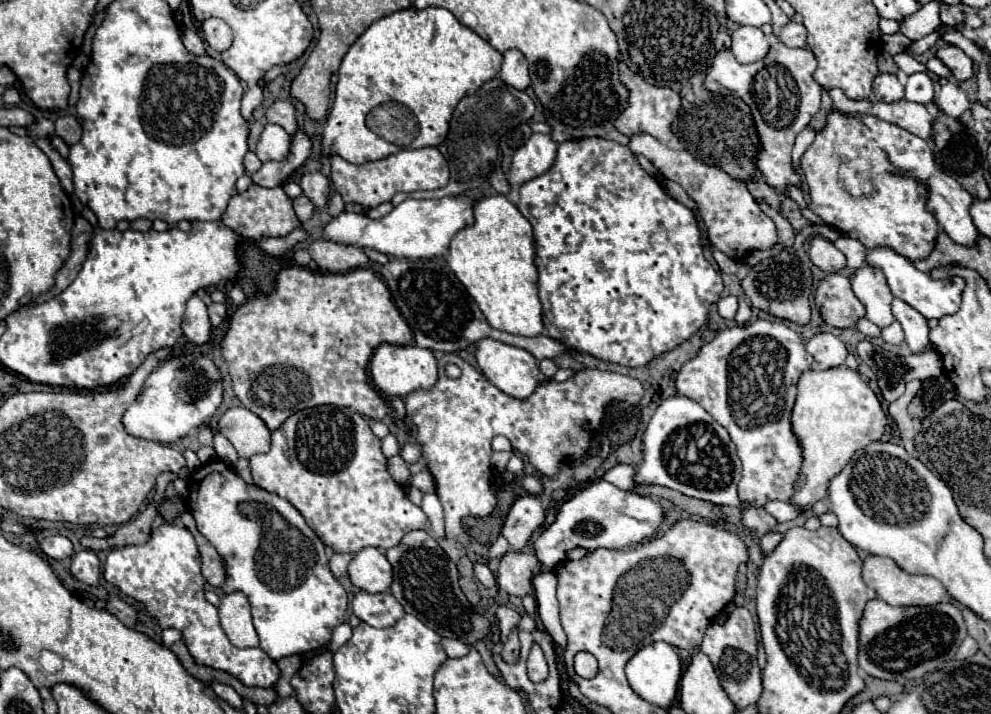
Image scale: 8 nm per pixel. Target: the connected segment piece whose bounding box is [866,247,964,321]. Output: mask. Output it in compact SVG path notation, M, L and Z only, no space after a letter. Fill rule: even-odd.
M878 247L878 249L870 249L866 263L876 265L884 271L886 281L890 285L890 291L894 297L902 299L904 303L908 303L910 307L914 307L926 321L930 319L942 319L946 315L954 315L960 309L960 299L962 299L962 291L964 291L964 279L962 277L948 277L948 279L932 279L928 273L918 271L916 267L912 267L912 263L898 255L892 249L886 247Z

